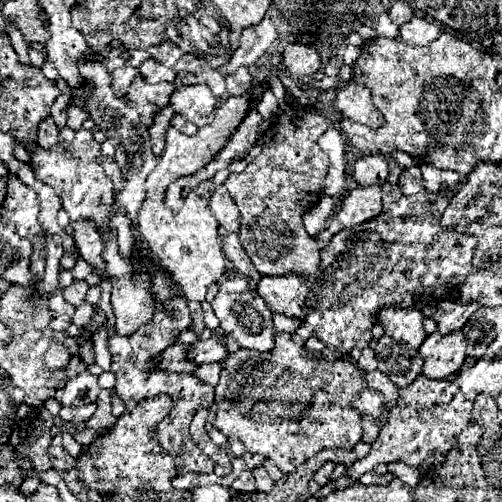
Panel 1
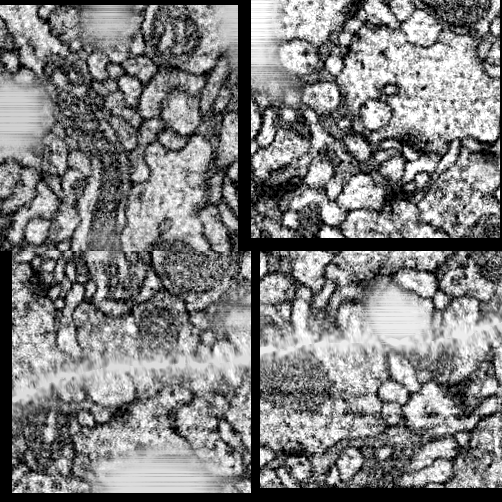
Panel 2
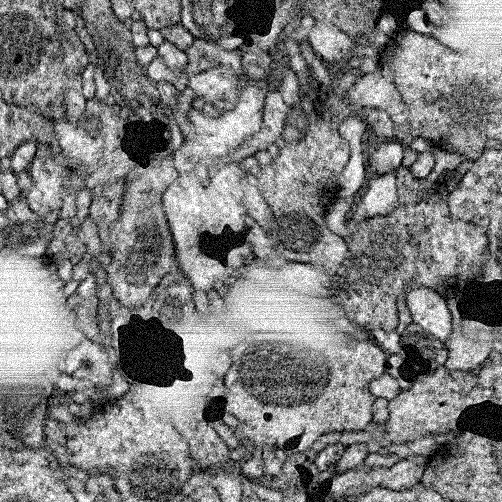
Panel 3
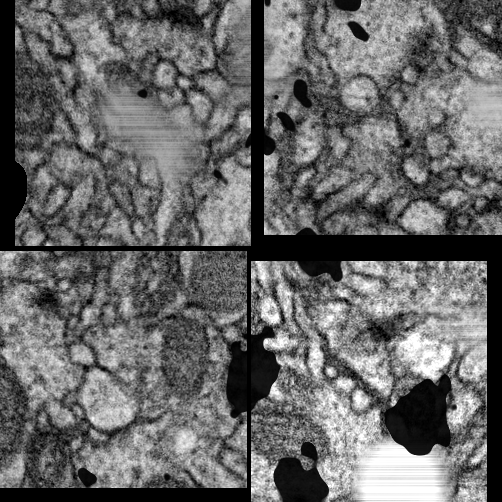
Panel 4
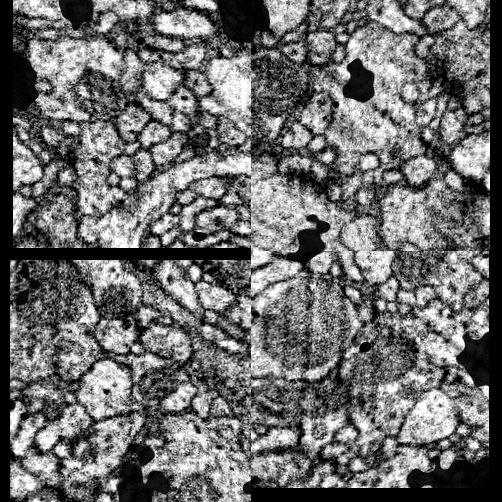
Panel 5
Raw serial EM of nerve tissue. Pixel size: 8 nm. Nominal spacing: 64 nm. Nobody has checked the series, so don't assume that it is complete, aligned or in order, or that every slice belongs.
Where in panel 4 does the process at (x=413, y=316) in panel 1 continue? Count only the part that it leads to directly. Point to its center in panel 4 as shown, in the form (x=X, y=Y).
(x=426, y=354)

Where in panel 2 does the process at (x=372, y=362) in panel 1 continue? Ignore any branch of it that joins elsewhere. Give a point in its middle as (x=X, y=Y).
(x=352, y=319)

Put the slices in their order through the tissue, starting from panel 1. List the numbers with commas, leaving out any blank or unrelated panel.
1, 3, 2, 4, 5

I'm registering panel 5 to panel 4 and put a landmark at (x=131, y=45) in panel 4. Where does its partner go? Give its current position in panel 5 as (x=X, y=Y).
(x=101, y=197)

